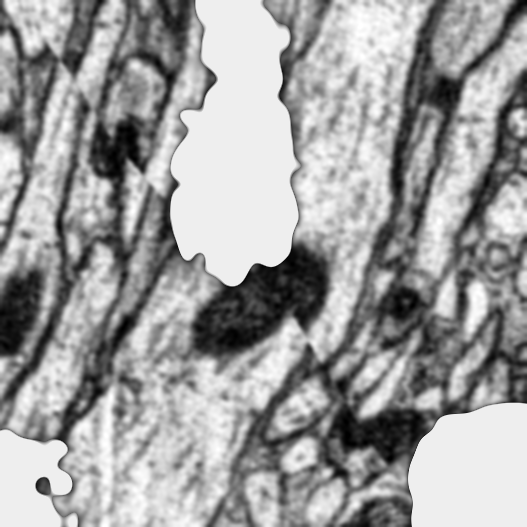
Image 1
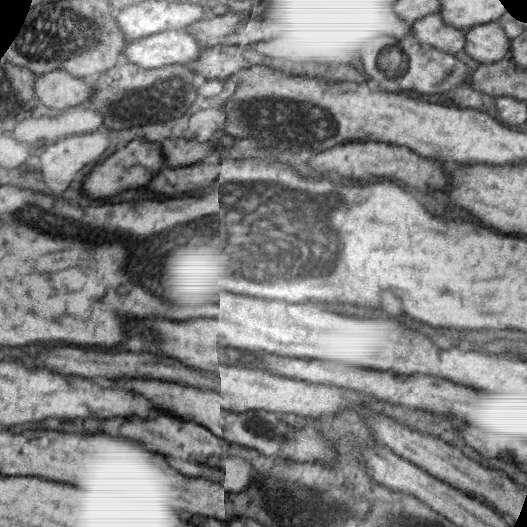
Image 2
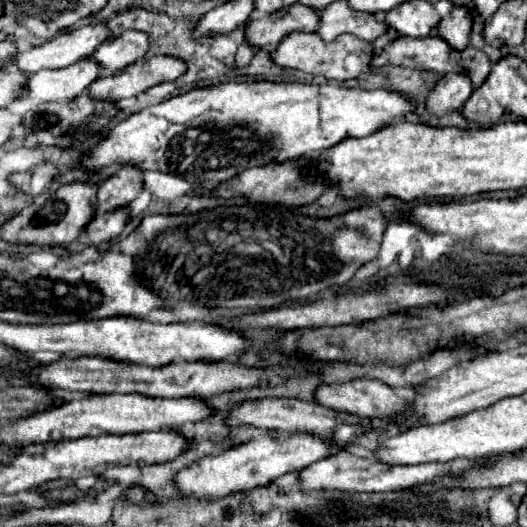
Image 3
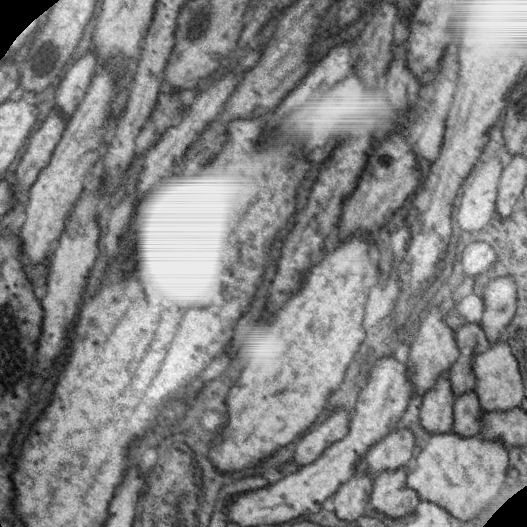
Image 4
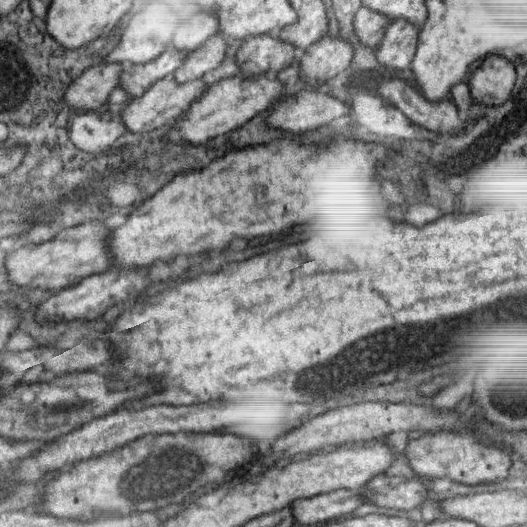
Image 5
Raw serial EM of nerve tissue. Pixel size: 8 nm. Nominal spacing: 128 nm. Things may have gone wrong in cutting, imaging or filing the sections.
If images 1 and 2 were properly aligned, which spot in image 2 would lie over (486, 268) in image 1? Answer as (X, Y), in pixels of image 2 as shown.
(377, 65)

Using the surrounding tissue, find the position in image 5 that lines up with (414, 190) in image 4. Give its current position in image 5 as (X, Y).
(90, 216)

